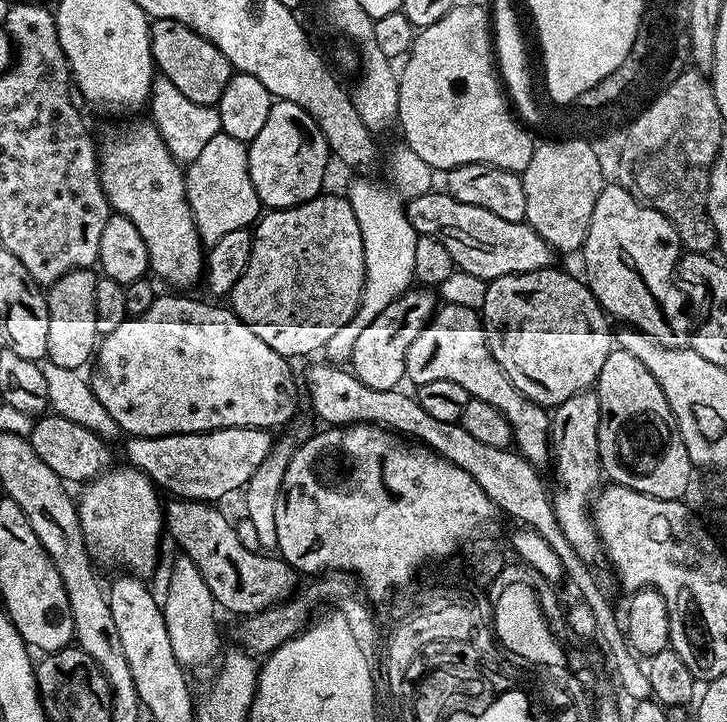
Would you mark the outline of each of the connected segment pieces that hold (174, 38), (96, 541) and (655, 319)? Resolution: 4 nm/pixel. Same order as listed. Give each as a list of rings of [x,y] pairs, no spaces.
[[[162,18],[153,19],[148,25],[150,30],[150,50],[152,51],[152,63],[155,71],[169,79],[178,88],[179,93],[196,104],[215,106],[222,98],[222,90],[226,88],[226,82],[234,74],[231,62],[202,34],[190,30],[177,20]]]
[[[131,466],[116,467],[109,467],[87,481],[81,487],[84,489],[80,496],[78,492],[84,542],[97,561],[109,560],[112,564],[121,564],[120,568],[129,573],[148,578],[156,568],[160,532],[162,536],[166,528],[162,500],[160,504],[161,493],[146,473]]]
[[[608,182],[594,202],[594,214],[590,214],[590,226],[584,239],[582,257],[588,288],[598,298],[598,302],[609,317],[616,316],[621,325],[645,332],[662,346],[686,348],[690,344],[690,324],[688,312],[684,309],[686,292],[678,283],[678,265],[682,255],[682,245],[678,230],[658,210],[630,195],[619,183]]]

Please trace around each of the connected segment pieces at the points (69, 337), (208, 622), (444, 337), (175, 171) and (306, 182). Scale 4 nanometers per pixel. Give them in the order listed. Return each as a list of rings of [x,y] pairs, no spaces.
[[[79,268],[58,278],[47,289],[48,317],[50,318],[50,338],[48,339],[47,359],[54,362],[54,366],[66,366],[77,370],[83,369],[93,359],[98,347],[98,333],[94,326],[94,286],[98,279],[92,268]]]
[[[180,554],[177,557],[168,576],[168,589],[162,595],[162,607],[174,657],[185,669],[191,670],[199,664],[210,663],[216,656],[216,647],[220,644],[220,636],[216,633],[218,605],[210,594],[210,586],[206,586],[202,574],[198,574],[198,566],[194,566],[189,556]]]
[[[453,304],[437,307],[418,338],[410,342],[410,350],[406,350],[404,375],[409,381],[412,379],[416,386],[426,382],[458,382],[458,386],[462,386],[462,390],[466,390],[471,399],[490,402],[490,406],[494,406],[494,410],[498,410],[504,415],[506,422],[510,422],[515,451],[532,465],[549,463],[549,413],[540,404],[521,394],[510,382],[502,366],[498,366],[498,362],[490,354],[490,346],[486,342],[477,309]]]
[[[147,119],[136,120],[133,124],[125,126],[121,132],[112,132],[108,137],[105,138],[98,144],[98,165],[100,167],[100,185],[102,190],[106,194],[108,199],[108,207],[117,216],[125,216],[130,218],[130,222],[134,222],[134,227],[138,229],[138,234],[142,234],[142,238],[146,242],[146,254],[148,255],[148,267],[154,273],[157,272],[162,279],[168,284],[173,284],[173,289],[176,290],[188,290],[191,284],[199,285],[204,275],[204,261],[206,259],[205,249],[200,243],[200,235],[196,233],[196,227],[192,221],[192,215],[190,214],[190,208],[188,206],[188,199],[185,196],[184,190],[184,177],[186,175],[185,169],[181,167],[179,163],[173,160],[170,150],[167,149],[166,142],[160,137],[159,130],[156,125],[149,122]]]
[[[276,100],[273,103],[270,115],[266,117],[266,123],[262,125],[262,131],[258,138],[254,138],[248,144],[248,165],[250,166],[250,182],[254,182],[254,190],[258,194],[261,205],[265,209],[295,208],[297,204],[312,200],[321,195],[324,184],[324,171],[328,168],[330,153],[328,143],[322,134],[322,130],[310,118],[302,106],[298,106],[289,100]]]

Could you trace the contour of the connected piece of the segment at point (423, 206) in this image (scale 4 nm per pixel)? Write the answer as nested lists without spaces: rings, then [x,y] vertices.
[[[433,190],[413,196],[407,201],[406,211],[410,226],[417,236],[438,238],[454,258],[457,269],[466,274],[490,281],[506,274],[522,274],[553,267],[554,250],[526,222],[506,222],[482,206],[458,202],[447,191]]]

